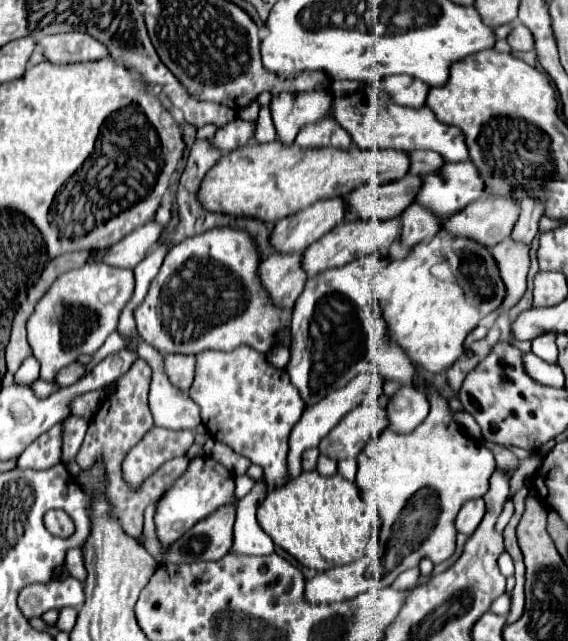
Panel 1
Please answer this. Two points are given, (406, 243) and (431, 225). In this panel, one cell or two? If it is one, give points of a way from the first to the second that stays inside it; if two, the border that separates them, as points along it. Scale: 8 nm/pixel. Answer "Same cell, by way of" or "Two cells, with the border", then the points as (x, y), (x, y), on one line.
Same cell, by way of (419, 235)

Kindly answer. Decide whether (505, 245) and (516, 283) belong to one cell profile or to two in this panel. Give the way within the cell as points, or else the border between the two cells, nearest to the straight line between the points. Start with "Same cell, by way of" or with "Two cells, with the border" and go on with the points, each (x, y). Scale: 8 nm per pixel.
Same cell, by way of (503, 257)

